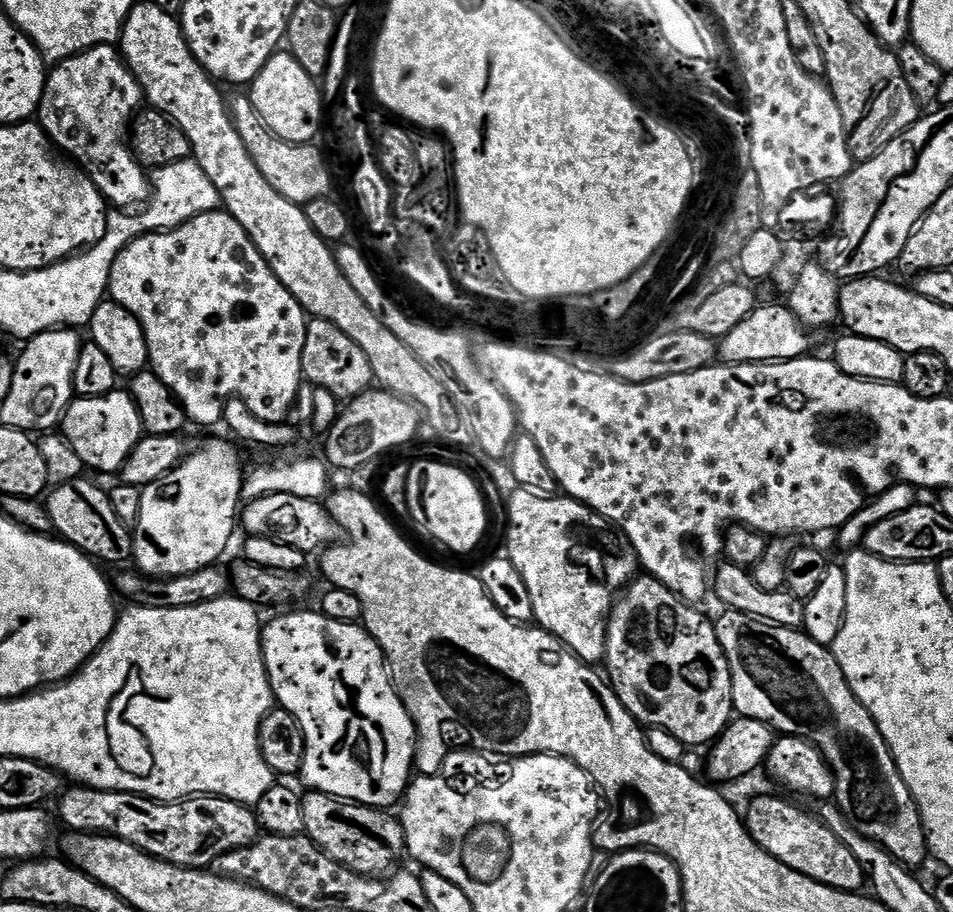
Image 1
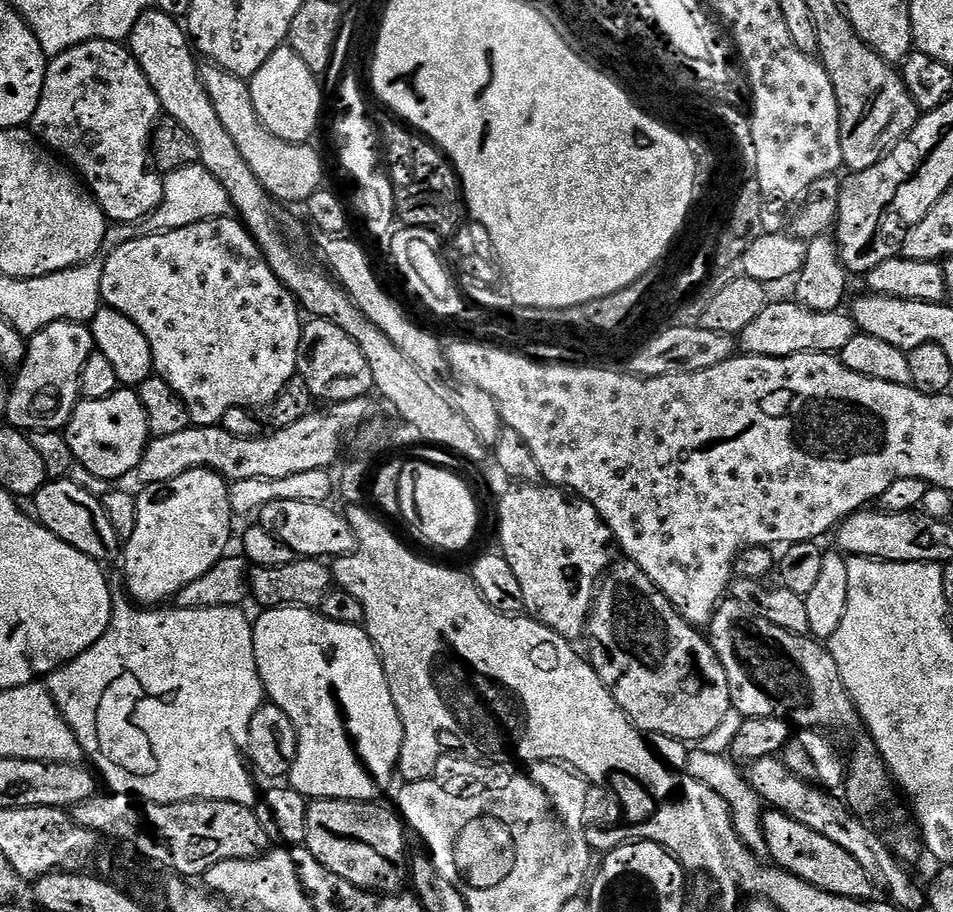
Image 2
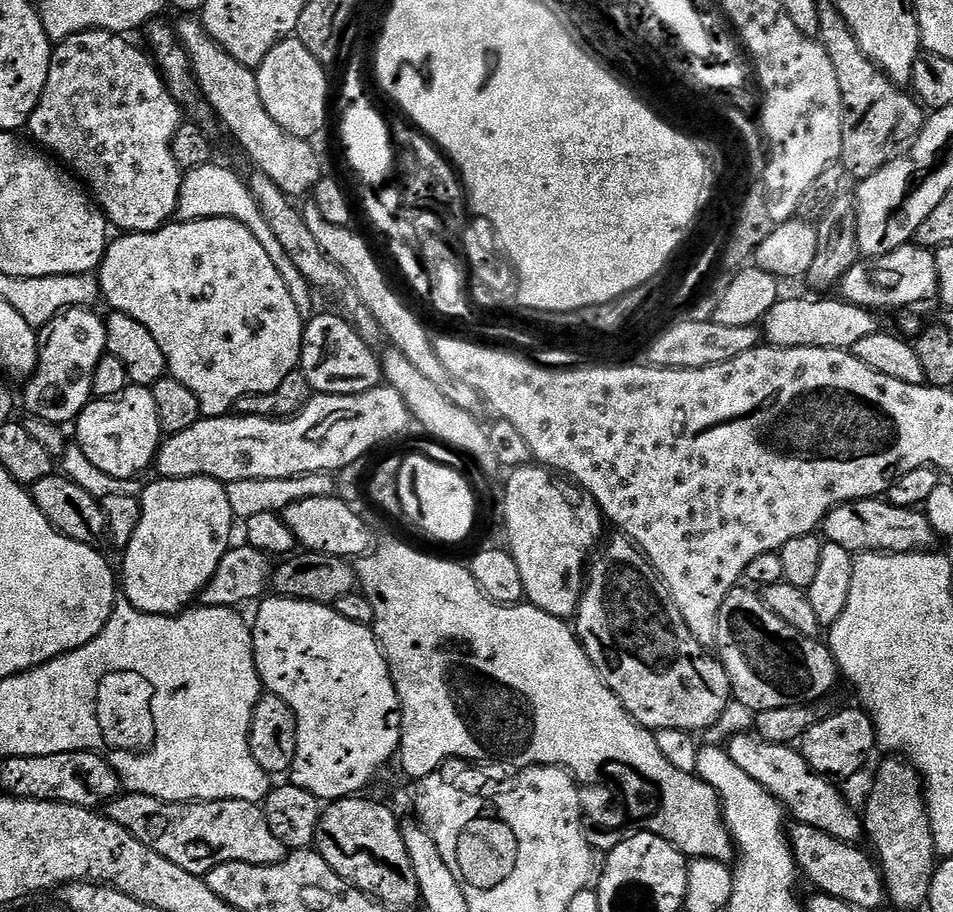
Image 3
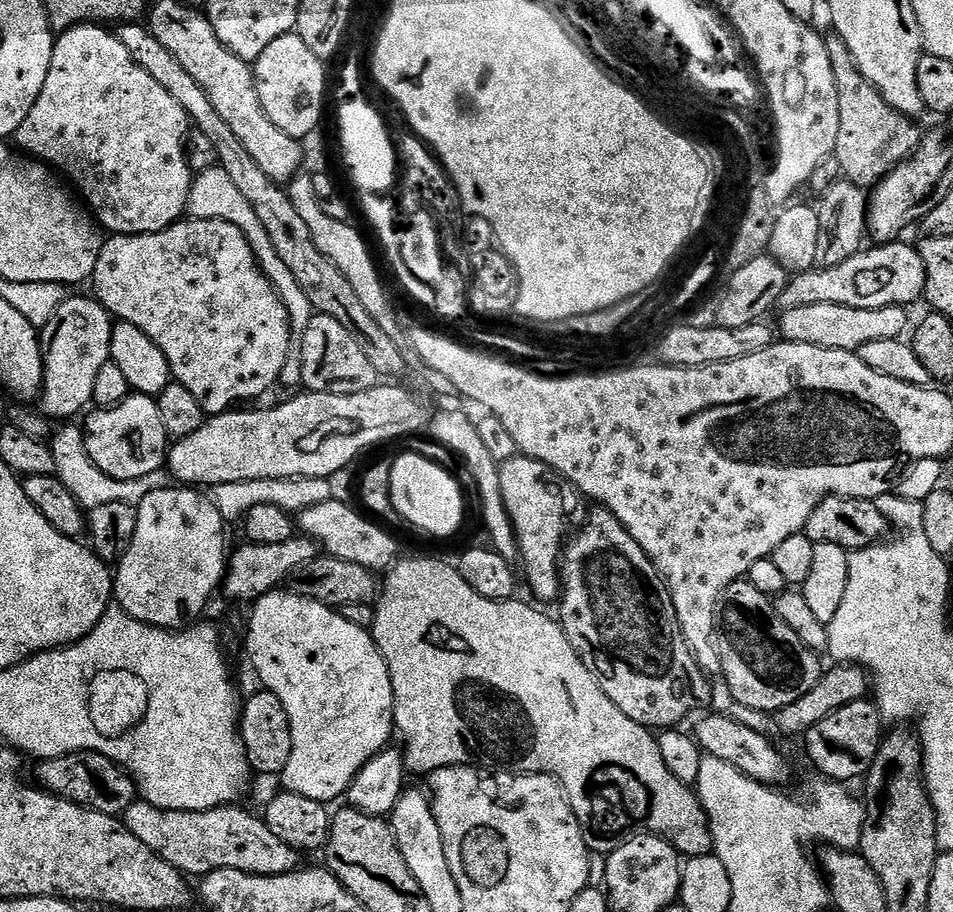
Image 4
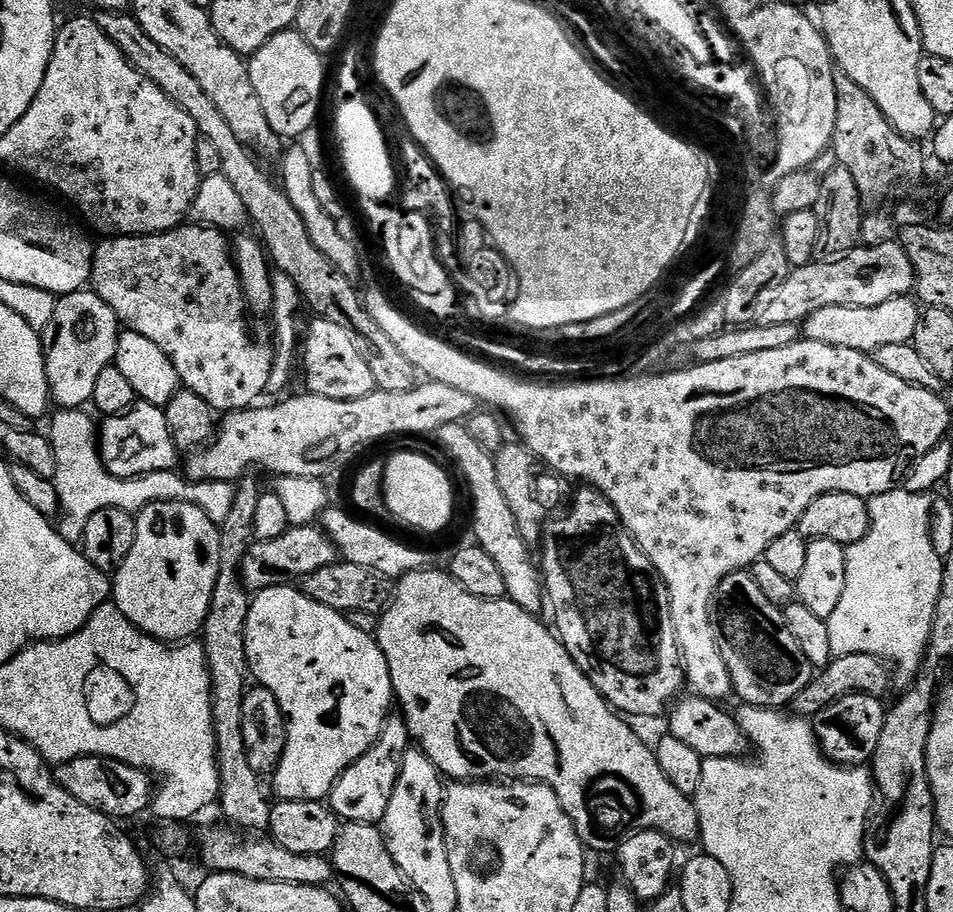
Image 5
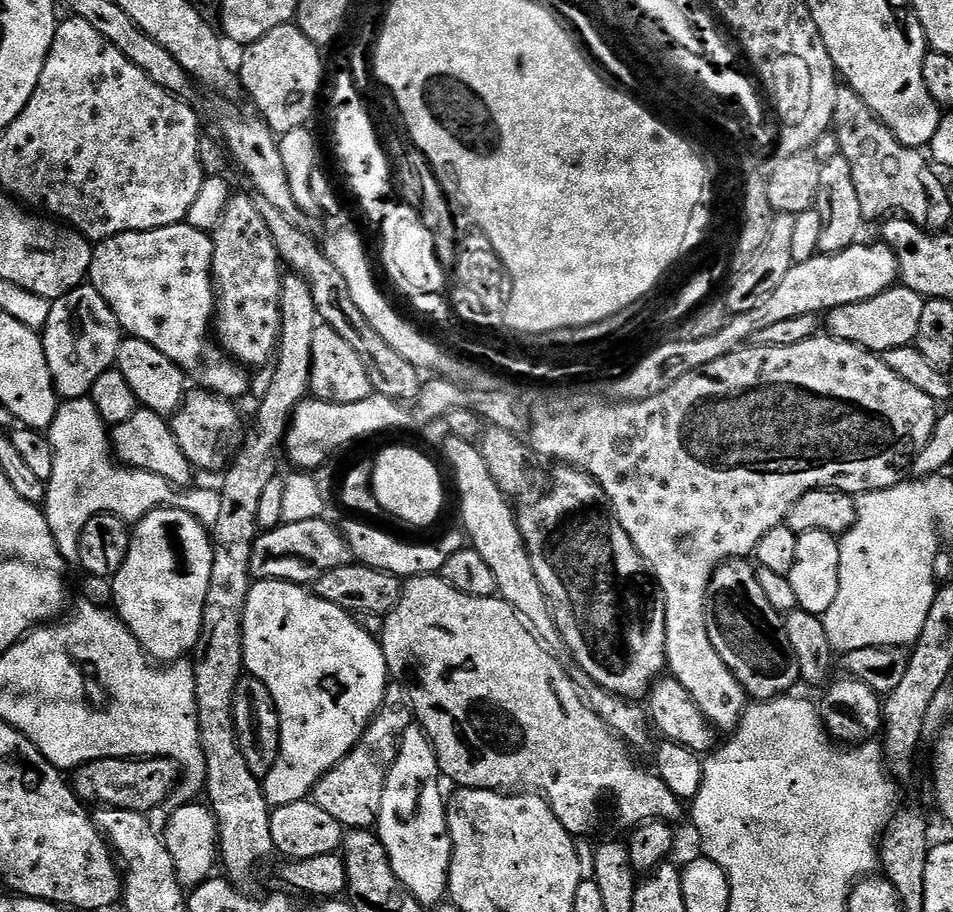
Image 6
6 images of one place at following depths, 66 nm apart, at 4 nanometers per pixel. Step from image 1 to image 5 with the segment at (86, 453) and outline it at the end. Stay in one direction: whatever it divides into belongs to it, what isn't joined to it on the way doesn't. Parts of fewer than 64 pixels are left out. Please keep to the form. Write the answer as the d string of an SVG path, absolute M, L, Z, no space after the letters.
M137 402L122 414L103 417L98 428L98 443L106 470L118 478L135 480L137 476L170 472L177 467L178 449L170 434L170 426L166 426L166 414L163 408L153 404Z

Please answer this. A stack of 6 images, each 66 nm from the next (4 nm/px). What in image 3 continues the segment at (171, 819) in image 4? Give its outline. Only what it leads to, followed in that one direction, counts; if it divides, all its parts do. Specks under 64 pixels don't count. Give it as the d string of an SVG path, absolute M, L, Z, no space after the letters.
M128 792L107 805L106 816L138 838L138 842L154 850L154 854L160 854L174 862L174 866L201 878L226 862L246 862L254 866L277 864L286 860L290 851L270 834L263 807L245 800L166 804L153 796Z

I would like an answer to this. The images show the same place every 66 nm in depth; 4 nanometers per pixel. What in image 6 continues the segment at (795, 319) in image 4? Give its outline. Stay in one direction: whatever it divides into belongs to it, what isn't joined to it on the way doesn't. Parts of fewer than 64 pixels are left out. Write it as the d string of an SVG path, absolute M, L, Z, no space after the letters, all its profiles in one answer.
M893 286L866 302L831 308L826 313L826 332L835 340L857 344L867 352L883 354L895 348L906 348L916 339L925 301L925 297L914 290Z

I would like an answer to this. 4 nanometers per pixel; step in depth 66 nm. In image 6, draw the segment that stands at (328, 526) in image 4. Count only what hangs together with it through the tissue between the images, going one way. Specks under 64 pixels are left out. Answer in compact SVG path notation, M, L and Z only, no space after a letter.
M348 518L348 521L342 524L344 541L348 544L349 553L361 564L401 578L439 574L442 566L446 566L446 558L450 558L450 554L454 554L466 544L466 537L460 530L446 533L444 540L438 541L437 544L411 544L410 541L399 540L398 537L391 536L372 524L375 523L365 522L360 518Z

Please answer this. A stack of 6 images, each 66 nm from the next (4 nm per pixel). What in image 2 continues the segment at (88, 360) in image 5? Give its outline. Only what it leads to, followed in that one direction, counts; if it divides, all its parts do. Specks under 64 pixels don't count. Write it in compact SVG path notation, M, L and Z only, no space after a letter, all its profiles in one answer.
M59 320L40 332L31 333L26 344L24 363L15 373L8 393L7 423L25 434L38 431L60 432L67 429L72 411L80 403L80 375L86 358L94 350L92 329L87 323Z

